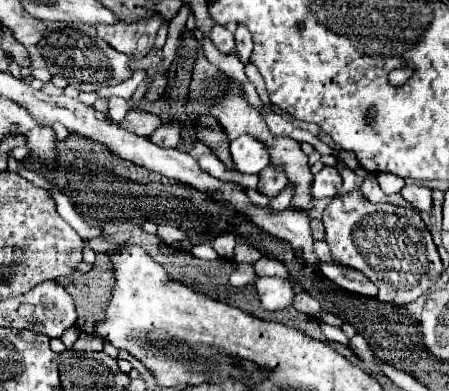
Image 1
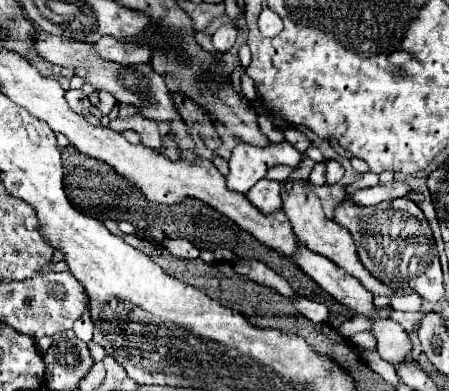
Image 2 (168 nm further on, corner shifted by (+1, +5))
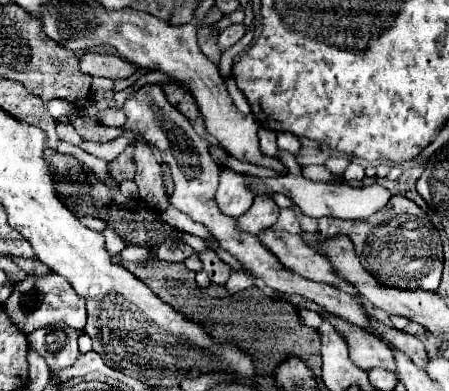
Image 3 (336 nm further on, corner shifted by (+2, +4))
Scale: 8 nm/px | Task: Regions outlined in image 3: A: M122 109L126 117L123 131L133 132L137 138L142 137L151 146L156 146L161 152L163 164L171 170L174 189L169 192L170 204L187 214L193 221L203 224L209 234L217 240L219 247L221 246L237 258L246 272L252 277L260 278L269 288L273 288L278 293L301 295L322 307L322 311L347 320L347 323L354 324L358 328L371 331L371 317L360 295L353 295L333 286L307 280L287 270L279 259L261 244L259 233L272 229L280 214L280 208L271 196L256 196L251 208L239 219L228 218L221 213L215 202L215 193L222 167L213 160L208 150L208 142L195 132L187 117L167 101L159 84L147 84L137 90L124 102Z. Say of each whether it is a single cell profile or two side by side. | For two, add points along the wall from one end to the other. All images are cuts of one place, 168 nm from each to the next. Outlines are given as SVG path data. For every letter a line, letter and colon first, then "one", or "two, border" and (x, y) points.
A: two, border (237, 219), (236, 227), (240, 231), (257, 235)

